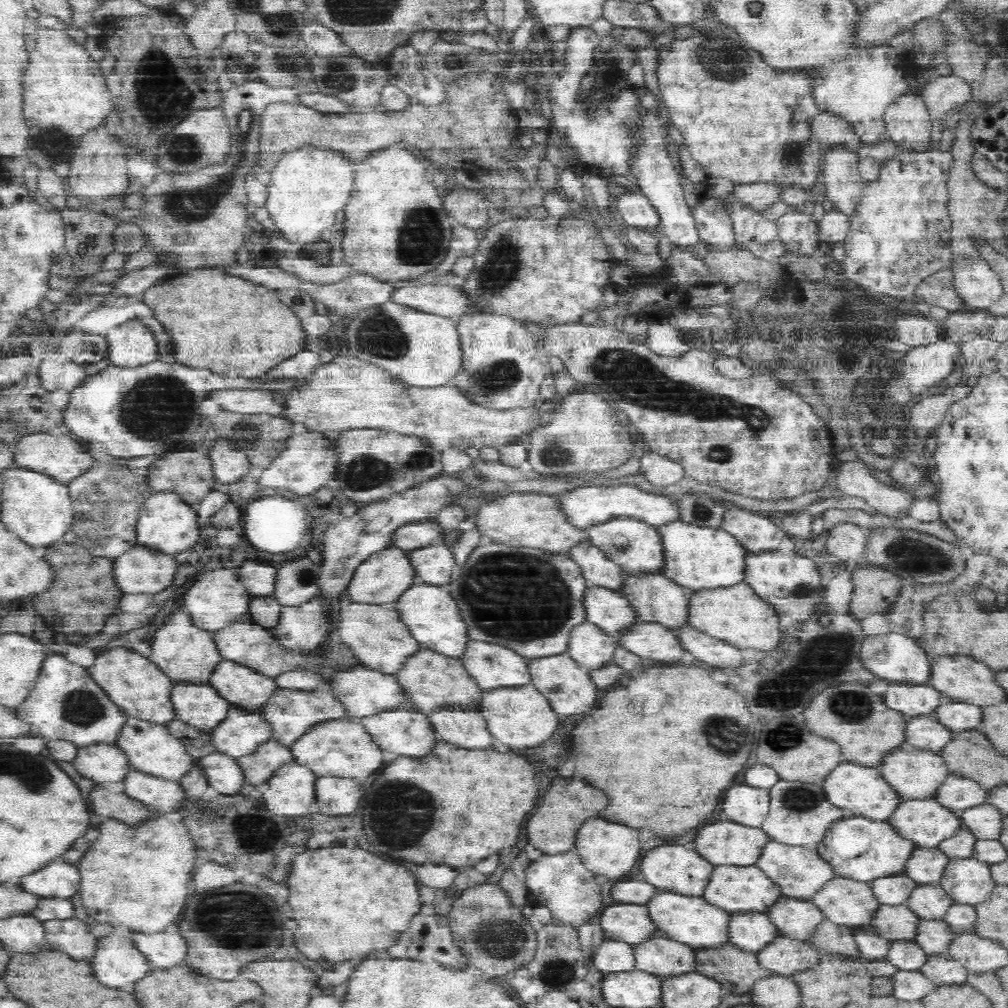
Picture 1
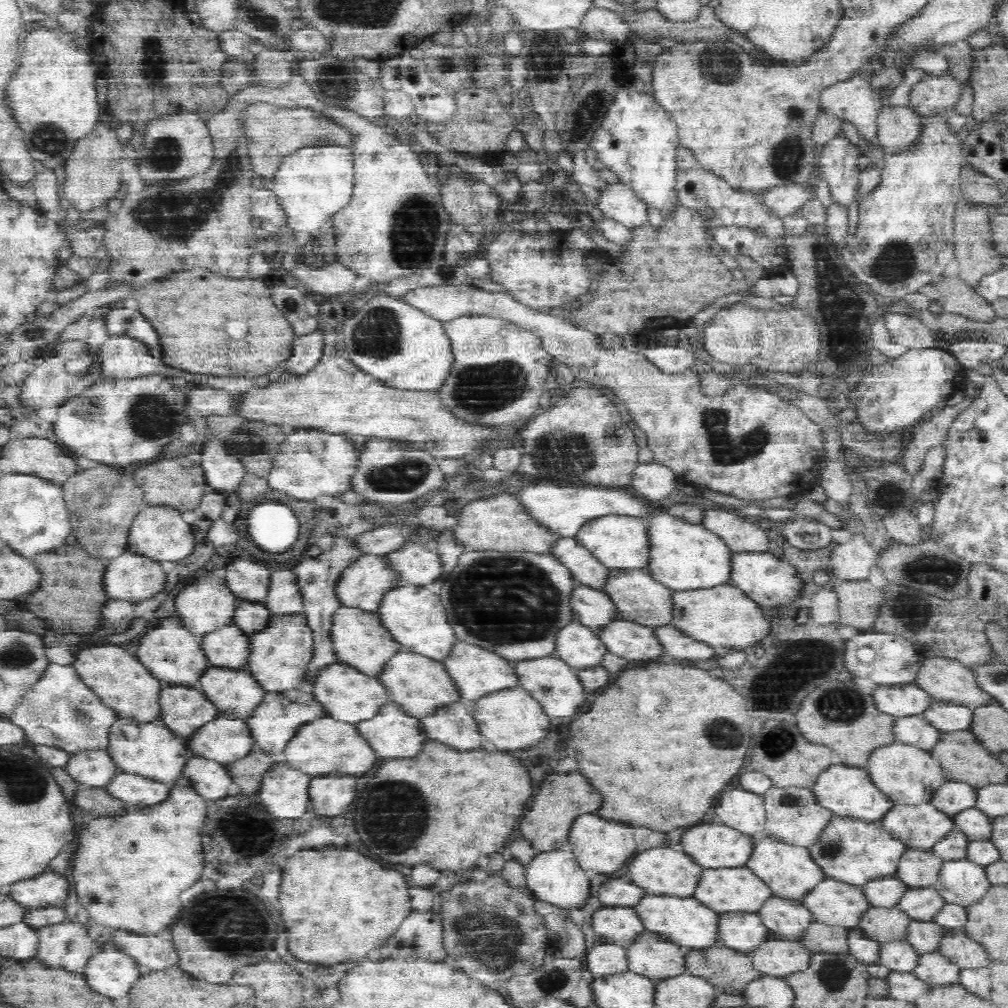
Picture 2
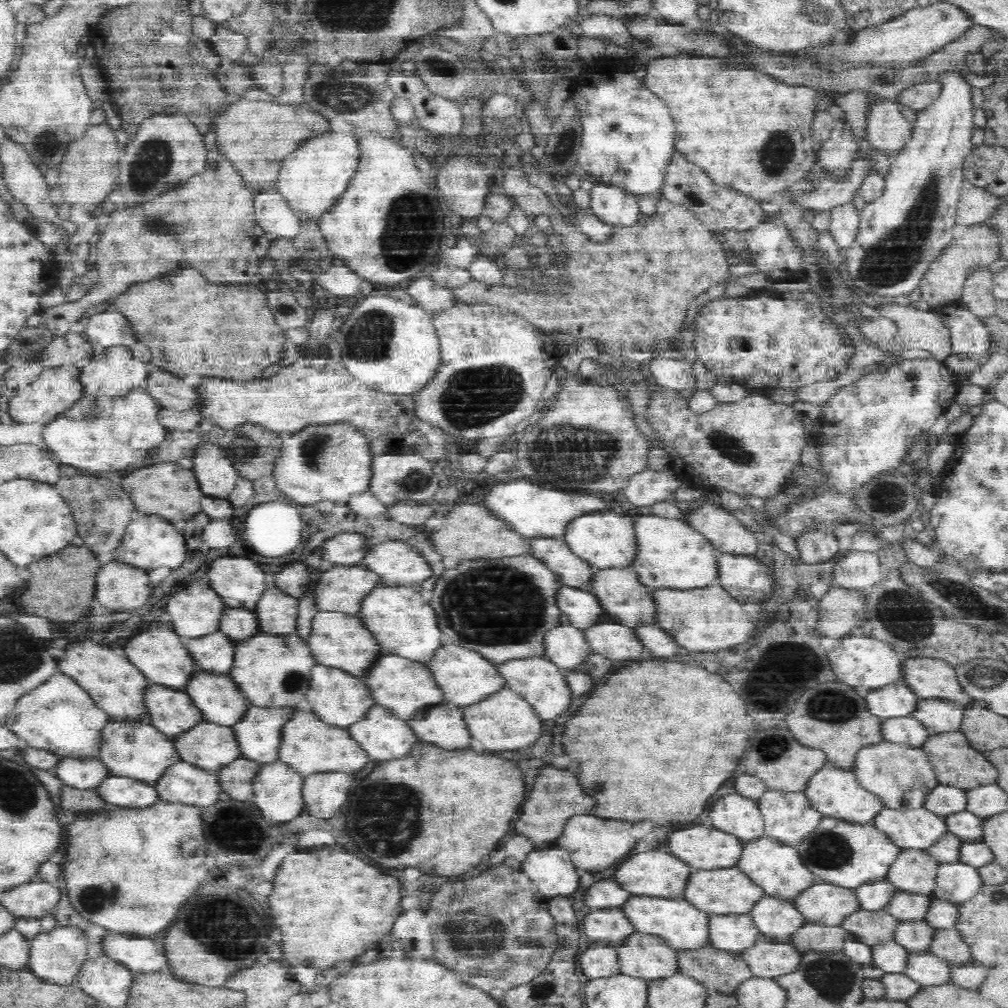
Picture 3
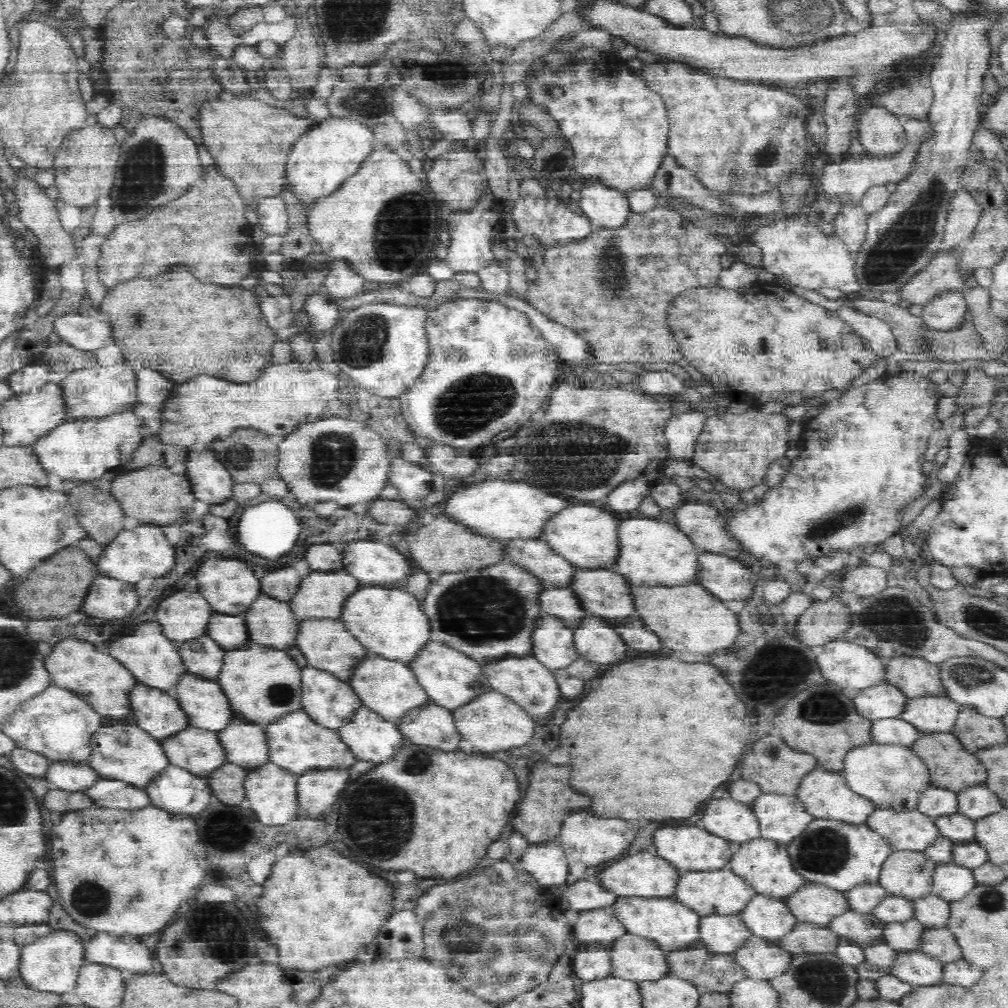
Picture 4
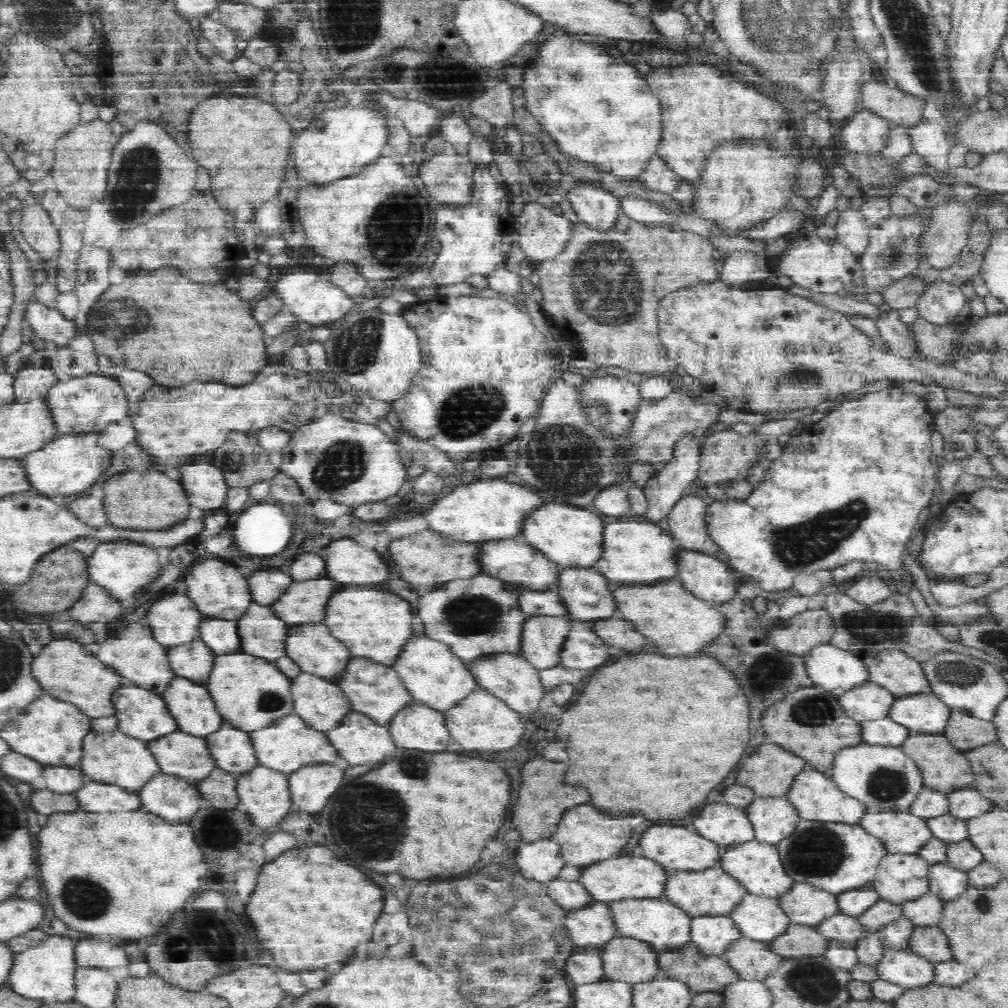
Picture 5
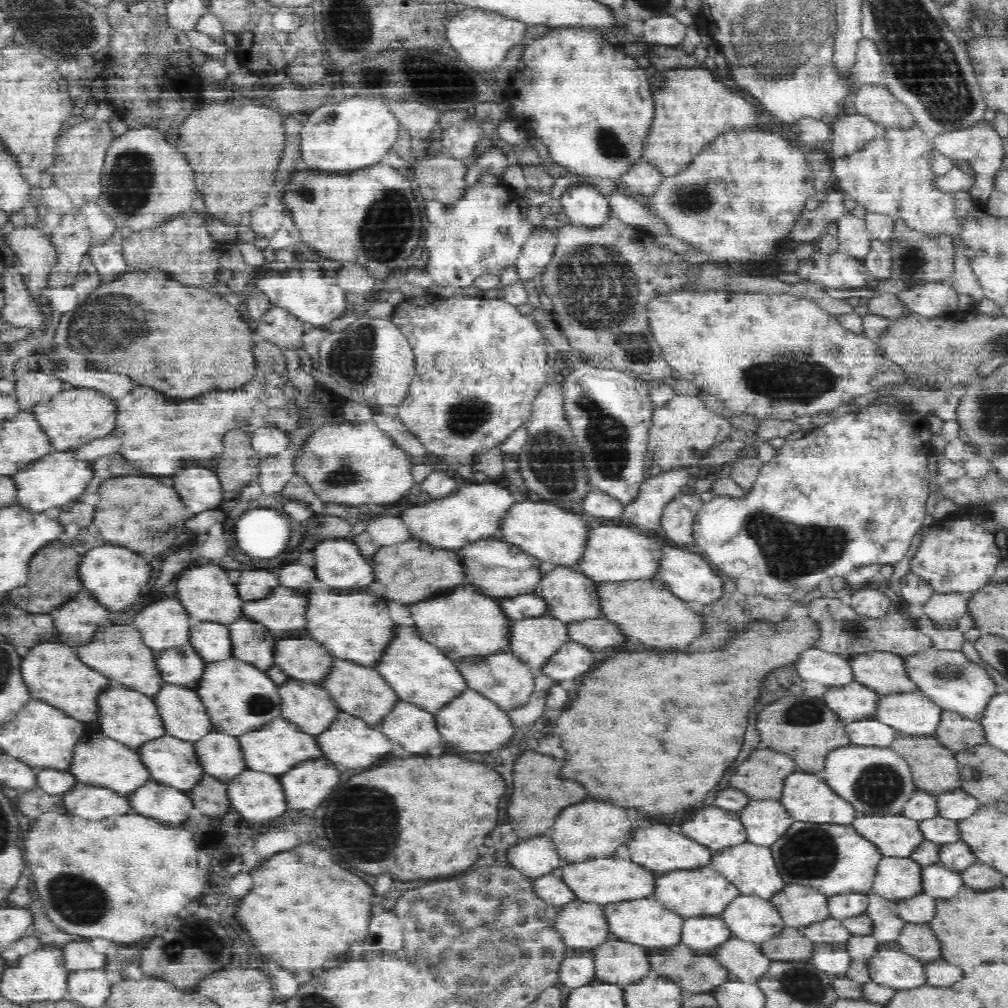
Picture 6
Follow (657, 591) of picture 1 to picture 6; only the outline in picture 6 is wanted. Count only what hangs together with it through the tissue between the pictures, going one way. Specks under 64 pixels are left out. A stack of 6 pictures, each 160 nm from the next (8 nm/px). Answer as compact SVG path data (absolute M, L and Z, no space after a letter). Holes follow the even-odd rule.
M557 565L552 572L542 577L535 593L541 595L549 604L549 616L554 616L567 623L576 623L604 616L601 596L598 594L598 582L592 580L586 573L576 568Z

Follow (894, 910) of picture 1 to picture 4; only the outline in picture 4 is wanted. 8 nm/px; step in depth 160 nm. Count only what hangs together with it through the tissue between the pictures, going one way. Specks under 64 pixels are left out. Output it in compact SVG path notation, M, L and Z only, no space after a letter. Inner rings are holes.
M850 909L833 918L828 925L845 940L856 943L865 949L876 942L883 941L887 923L872 913L861 913Z

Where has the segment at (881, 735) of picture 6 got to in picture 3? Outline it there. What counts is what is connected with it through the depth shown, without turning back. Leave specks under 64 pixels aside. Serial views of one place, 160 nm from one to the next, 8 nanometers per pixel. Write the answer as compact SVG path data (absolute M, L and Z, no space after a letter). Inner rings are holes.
M912 715L885 719L882 726L882 735L886 741L909 744L914 748L922 748L932 734L933 732L926 725Z

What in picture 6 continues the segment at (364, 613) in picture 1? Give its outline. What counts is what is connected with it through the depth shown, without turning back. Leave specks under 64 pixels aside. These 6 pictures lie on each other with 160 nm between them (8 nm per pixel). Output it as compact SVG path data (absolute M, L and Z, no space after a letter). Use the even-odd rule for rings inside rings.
M309 630L302 638L286 637L277 642L275 664L292 679L321 683L333 670L336 659Z

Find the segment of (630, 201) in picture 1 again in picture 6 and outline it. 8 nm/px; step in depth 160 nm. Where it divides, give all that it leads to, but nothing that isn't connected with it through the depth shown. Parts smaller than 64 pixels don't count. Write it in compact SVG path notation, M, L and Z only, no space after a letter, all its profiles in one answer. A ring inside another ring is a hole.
M588 182L572 183L562 194L561 204L575 226L600 227L613 217L608 197Z

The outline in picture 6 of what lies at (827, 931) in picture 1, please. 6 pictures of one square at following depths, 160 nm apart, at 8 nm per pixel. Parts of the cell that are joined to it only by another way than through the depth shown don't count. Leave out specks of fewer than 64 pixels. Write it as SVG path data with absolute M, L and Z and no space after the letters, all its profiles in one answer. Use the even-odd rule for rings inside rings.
M790 926L760 945L765 955L774 961L812 959L817 947L816 942L802 934L800 927Z

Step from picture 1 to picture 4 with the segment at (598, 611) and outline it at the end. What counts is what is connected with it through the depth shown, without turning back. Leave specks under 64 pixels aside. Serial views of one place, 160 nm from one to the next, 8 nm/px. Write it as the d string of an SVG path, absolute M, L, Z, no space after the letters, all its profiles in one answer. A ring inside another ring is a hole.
M550 586L541 594L541 610L562 619L564 624L575 629L590 612L582 606L582 601L572 586Z

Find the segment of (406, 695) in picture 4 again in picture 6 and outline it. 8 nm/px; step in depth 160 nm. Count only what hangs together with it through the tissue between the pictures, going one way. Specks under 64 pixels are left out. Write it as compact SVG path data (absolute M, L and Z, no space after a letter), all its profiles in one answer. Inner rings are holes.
M337 658L333 670L321 684L332 693L342 711L358 716L370 725L381 724L394 706L401 702L398 693L374 665L366 666L353 660Z

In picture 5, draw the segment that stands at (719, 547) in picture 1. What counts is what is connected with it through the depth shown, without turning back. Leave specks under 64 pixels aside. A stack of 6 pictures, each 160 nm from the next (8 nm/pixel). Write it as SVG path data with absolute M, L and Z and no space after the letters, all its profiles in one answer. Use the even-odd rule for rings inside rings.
M633 516L628 520L618 520L606 525L604 531L604 552L593 568L609 580L612 592L620 586L650 585L668 580L677 580L681 554L686 552L672 534L667 534L658 523L646 518Z

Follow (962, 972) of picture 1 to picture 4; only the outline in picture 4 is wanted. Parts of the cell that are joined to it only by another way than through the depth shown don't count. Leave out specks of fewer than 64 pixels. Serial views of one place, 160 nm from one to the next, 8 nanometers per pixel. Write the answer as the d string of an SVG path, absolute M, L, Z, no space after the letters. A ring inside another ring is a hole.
M920 950L900 952L891 973L898 979L918 986L942 982L945 963Z

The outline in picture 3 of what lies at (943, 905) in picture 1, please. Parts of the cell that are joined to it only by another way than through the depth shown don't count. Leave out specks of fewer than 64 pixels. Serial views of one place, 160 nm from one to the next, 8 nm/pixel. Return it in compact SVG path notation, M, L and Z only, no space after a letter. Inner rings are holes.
M899 890L884 910L902 921L924 921L934 901L932 894Z

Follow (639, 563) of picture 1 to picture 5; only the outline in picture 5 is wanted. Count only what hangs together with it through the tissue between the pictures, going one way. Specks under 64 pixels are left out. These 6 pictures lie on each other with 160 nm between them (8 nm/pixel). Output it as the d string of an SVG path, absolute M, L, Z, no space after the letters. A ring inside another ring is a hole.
M547 504L525 520L525 532L516 538L525 538L550 560L564 568L582 567L592 569L604 552L604 516L594 509L576 508L570 504Z

